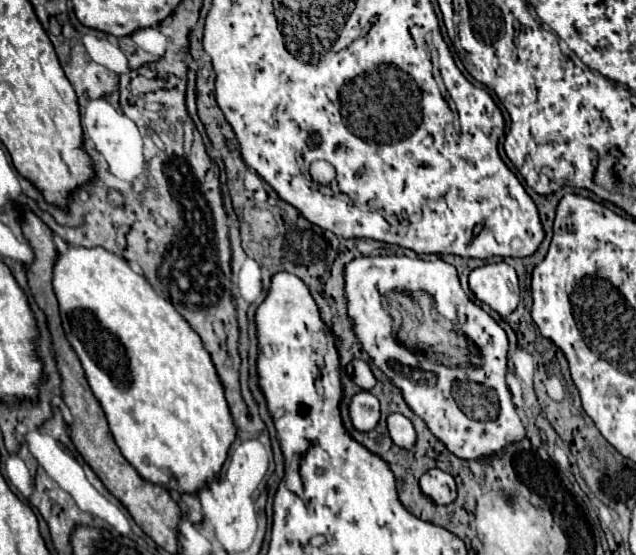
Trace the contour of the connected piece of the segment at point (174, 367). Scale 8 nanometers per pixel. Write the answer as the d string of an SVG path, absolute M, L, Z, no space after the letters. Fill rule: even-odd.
M69 246L67 254L59 254L55 264L53 288L67 338L83 364L93 394L105 410L125 460L143 480L163 486L177 496L181 492L195 496L205 484L217 480L227 452L237 438L237 426L233 424L225 388L201 336L189 328L189 322L167 300L155 294L143 276L135 274L121 256L105 248Z

